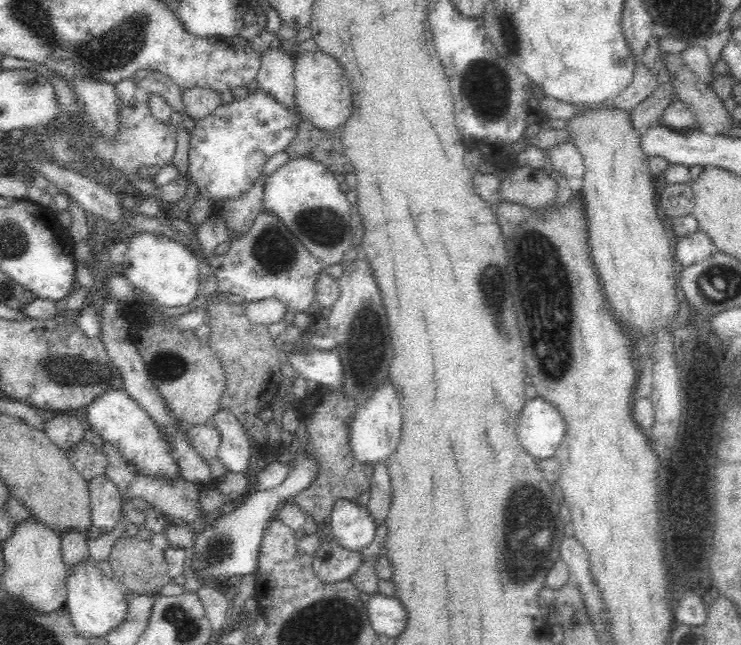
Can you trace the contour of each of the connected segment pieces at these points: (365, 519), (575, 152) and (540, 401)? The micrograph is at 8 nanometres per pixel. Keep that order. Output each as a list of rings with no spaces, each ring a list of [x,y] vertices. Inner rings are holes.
[[[337,500],[327,521],[335,541],[350,551],[363,550],[374,538],[372,517],[355,501]]]
[[[572,142],[557,144],[546,150],[546,154],[552,164],[553,169],[567,180],[583,177],[585,165],[580,151]]]
[[[541,396],[527,399],[519,413],[519,445],[537,460],[552,458],[563,444],[566,427],[562,415]]]

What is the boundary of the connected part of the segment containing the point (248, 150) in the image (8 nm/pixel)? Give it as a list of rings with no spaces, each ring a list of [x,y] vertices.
[[[260,88],[246,98],[220,105],[194,123],[186,176],[190,177],[202,197],[214,201],[214,207],[219,202],[238,200],[260,178],[266,177],[263,174],[266,160],[276,152],[284,151],[296,136],[301,121],[300,112],[290,111]]]

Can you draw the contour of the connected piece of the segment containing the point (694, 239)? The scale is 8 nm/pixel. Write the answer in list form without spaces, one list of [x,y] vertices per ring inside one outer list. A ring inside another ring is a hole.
[[[697,231],[692,236],[679,238],[674,251],[675,260],[680,262],[682,266],[687,267],[692,263],[706,260],[706,258],[716,252],[716,247],[714,247],[711,237],[708,234]]]

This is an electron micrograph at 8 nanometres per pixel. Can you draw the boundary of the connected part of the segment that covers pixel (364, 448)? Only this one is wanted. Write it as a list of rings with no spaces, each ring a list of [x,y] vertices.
[[[386,379],[366,401],[363,401],[353,415],[352,431],[349,432],[349,445],[353,458],[364,465],[377,465],[396,453],[401,439],[402,409],[396,389]]]

